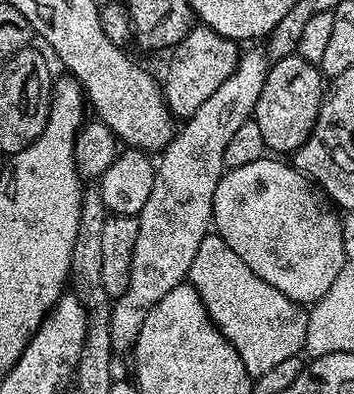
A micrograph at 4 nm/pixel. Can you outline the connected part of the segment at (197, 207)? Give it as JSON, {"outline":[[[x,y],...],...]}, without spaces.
{"outline":[[[250,50],[241,55],[238,59],[238,67],[192,112],[192,116],[181,123],[180,129],[175,133],[174,138],[161,151],[159,160],[156,162],[155,180],[152,184],[152,192],[149,193],[148,202],[136,217],[140,224],[140,233],[136,235],[136,248],[132,248],[132,268],[128,276],[128,288],[124,296],[113,299],[110,308],[110,331],[112,332],[112,344],[115,351],[129,351],[134,341],[140,336],[140,328],[147,318],[148,312],[172,288],[183,285],[187,281],[192,260],[196,260],[196,252],[200,252],[200,244],[205,240],[206,235],[211,233],[212,219],[214,216],[214,193],[216,184],[222,178],[224,167],[224,148],[228,148],[228,140],[240,129],[240,124],[251,121],[254,117],[256,100],[260,100],[260,92],[266,83],[266,74],[270,71],[272,62],[267,51]]]}

